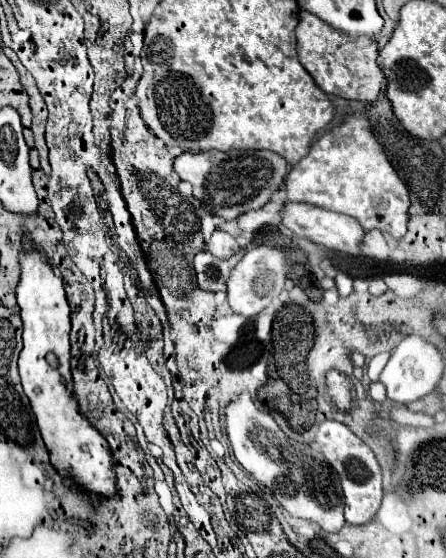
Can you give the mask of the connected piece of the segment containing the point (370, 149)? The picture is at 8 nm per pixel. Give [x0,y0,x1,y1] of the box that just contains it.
[285,113,409,237]

